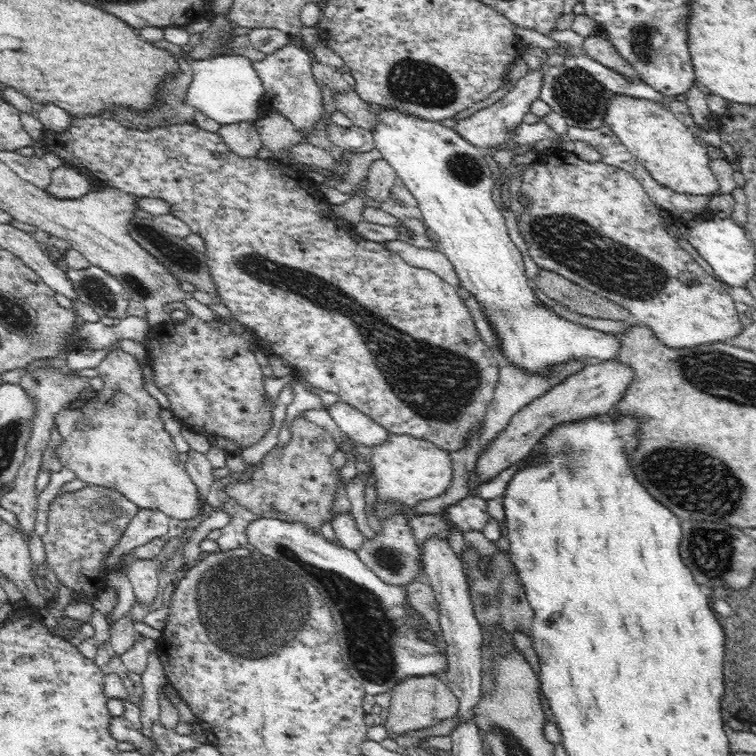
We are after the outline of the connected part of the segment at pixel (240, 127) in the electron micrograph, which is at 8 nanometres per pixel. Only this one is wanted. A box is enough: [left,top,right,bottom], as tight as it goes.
[218,122,262,157]

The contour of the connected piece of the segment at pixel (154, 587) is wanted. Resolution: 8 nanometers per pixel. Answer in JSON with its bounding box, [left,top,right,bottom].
[126,559,160,604]

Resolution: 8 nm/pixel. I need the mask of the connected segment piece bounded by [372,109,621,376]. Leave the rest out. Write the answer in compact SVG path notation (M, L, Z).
M392 109L377 114L377 123L372 133L375 148L382 152L382 158L388 161L396 174L402 178L406 188L420 202L426 214L426 228L440 238L442 252L452 261L452 270L456 273L458 286L468 290L470 296L476 299L476 303L482 305L484 318L493 333L497 334L497 343L501 346L501 354L504 357L501 362L516 366L529 374L548 376L548 371L556 364L586 362L592 365L594 362L614 360L614 355L621 346L614 335L562 318L546 307L532 291L532 281L524 273L524 256L510 239L504 216L494 202L492 170L481 148L438 121L427 121Z

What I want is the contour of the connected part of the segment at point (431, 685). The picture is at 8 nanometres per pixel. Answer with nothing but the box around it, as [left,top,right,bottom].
[382,675,459,736]

